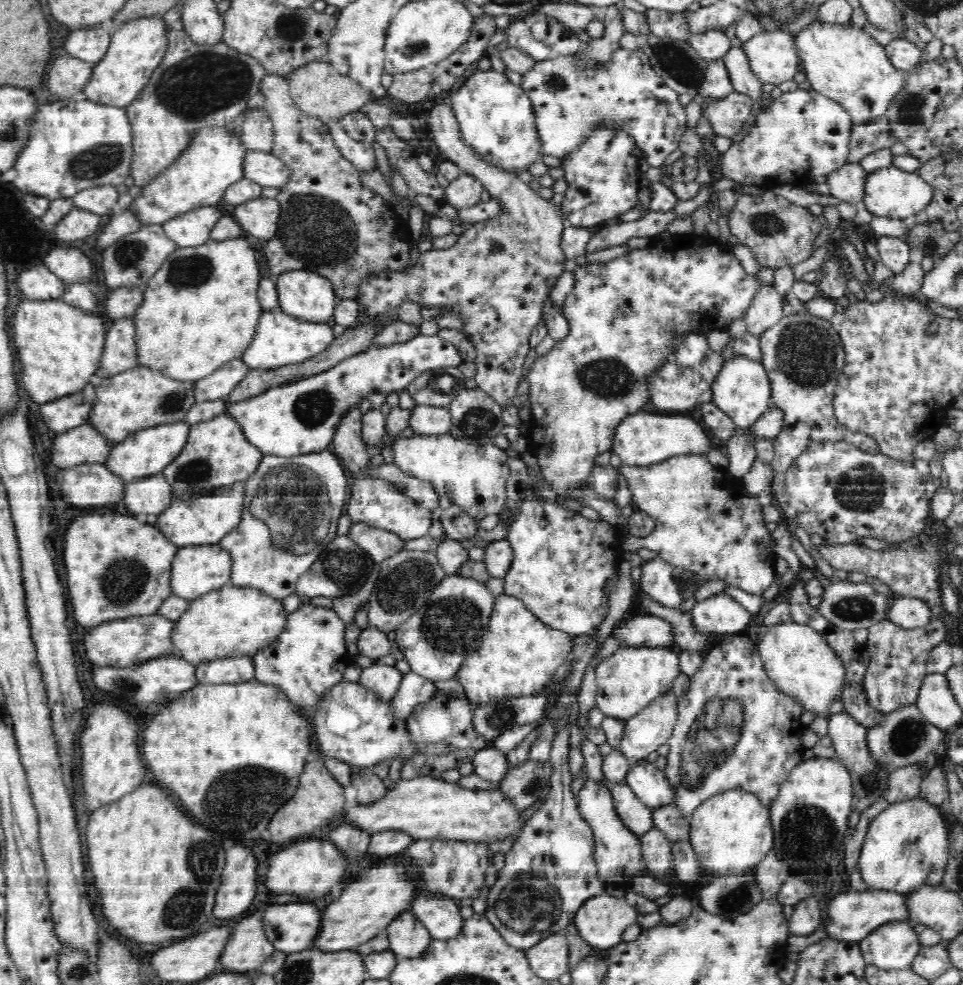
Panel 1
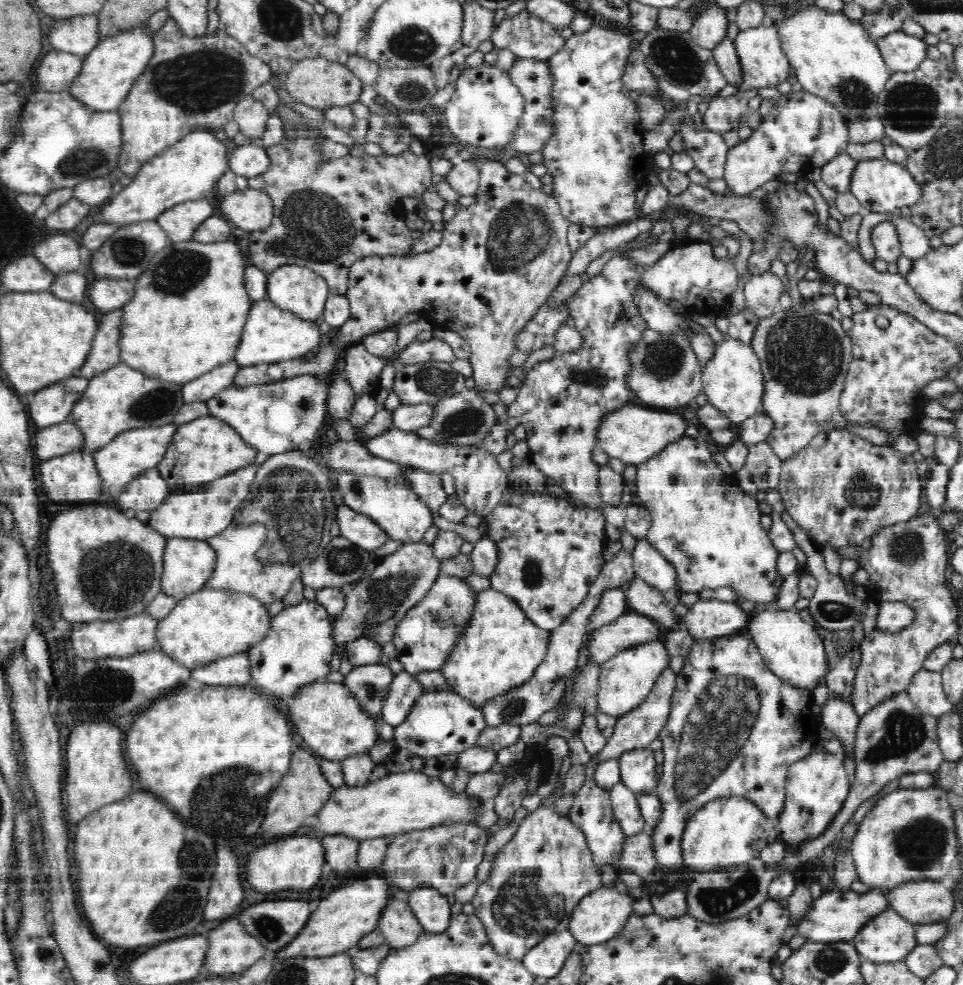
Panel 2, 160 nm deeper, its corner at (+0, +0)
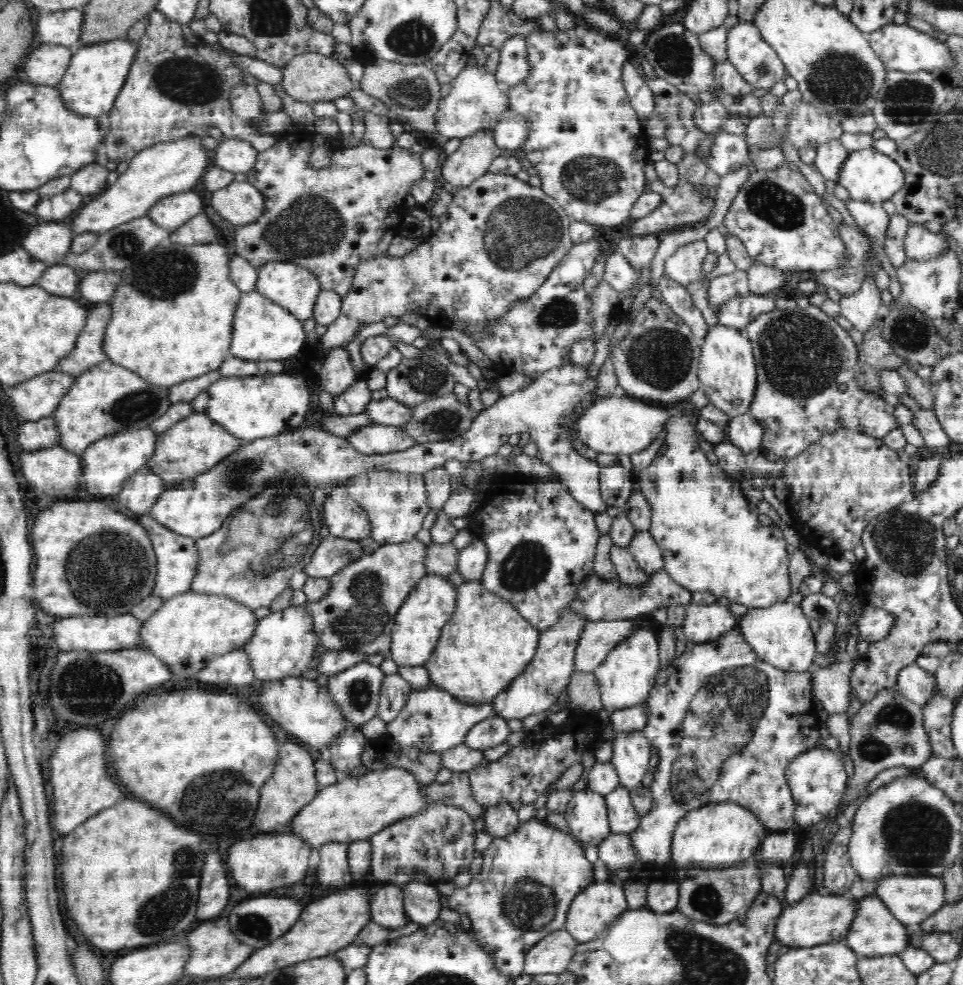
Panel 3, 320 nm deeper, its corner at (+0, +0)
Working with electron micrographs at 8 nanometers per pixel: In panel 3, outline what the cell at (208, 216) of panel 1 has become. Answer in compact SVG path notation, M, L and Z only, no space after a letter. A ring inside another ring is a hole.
M192 191L191 193L175 194L154 205L150 209L148 217L157 226L174 234L201 212L204 212L204 200Z

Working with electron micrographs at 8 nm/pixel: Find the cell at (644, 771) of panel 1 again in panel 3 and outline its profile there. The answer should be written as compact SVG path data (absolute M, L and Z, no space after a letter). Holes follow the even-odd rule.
M632 734L616 740L611 761L621 786L630 790L642 787L643 778L650 770L651 748L651 743L643 734Z

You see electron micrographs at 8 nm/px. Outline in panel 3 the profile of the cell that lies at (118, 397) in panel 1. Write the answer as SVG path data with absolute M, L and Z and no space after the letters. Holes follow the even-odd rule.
M102 362L98 368L77 378L77 383L56 409L53 417L61 432L59 446L83 455L101 438L152 426L173 404L168 386L153 385L124 366Z

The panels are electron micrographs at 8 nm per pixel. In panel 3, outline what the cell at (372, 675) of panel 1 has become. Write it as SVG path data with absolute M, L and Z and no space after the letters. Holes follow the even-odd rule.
M368 661L330 676L330 694L354 725L364 725L378 715L385 676L380 665Z

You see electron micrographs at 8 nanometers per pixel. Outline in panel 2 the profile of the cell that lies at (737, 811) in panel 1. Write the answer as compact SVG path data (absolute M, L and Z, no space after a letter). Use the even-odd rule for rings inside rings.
M726 796L707 802L690 817L683 836L683 864L698 874L731 870L737 864L758 860L766 846L780 841L776 819L768 818L755 802L741 796Z

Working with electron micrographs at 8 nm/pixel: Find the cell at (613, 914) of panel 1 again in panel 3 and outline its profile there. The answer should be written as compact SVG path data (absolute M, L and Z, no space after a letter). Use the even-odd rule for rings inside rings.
M594 883L572 901L565 929L579 943L593 941L629 909L624 888L612 883Z

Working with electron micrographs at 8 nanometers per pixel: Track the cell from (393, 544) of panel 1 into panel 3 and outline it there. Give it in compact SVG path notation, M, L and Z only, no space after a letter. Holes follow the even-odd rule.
M342 483L332 486L323 506L325 526L330 534L356 542L370 538L368 513L353 502Z

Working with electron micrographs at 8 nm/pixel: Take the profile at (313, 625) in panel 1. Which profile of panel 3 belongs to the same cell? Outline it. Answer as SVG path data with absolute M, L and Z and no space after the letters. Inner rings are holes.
M309 603L290 605L282 612L271 612L259 620L254 636L243 646L250 661L256 680L262 684L300 678L310 668L320 648L321 638L314 630L314 617L309 611Z

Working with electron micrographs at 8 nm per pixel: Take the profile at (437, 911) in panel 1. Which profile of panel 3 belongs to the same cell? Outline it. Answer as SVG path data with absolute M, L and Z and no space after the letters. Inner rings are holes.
M413 880L403 889L405 911L412 922L428 928L436 924L440 918L446 899L435 884Z

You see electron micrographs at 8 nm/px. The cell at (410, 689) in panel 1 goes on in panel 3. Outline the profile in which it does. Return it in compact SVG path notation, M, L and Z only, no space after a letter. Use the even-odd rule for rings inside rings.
M398 672L386 675L382 683L381 695L379 696L378 717L386 723L394 722L398 714L404 710L412 691L415 689Z

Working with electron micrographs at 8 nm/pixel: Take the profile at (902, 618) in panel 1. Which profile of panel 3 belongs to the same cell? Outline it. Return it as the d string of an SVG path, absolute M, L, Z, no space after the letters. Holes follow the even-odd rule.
M865 605L859 619L859 636L866 641L882 640L896 624L896 615L885 608Z

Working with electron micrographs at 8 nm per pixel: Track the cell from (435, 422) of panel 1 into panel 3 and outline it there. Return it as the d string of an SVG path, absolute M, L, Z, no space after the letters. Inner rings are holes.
M390 397L378 402L373 400L368 405L367 413L378 424L400 428L404 428L414 418L413 407L402 404Z

